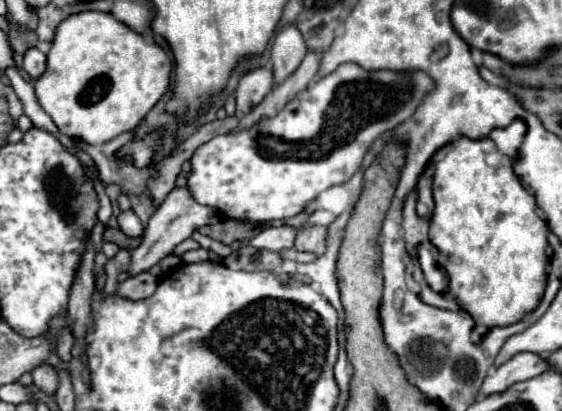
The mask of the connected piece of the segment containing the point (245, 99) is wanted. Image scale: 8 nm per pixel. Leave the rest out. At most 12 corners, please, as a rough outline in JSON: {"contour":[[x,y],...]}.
{"contour":[[257,67],[239,77],[237,109],[249,113],[273,87],[273,71]]}

